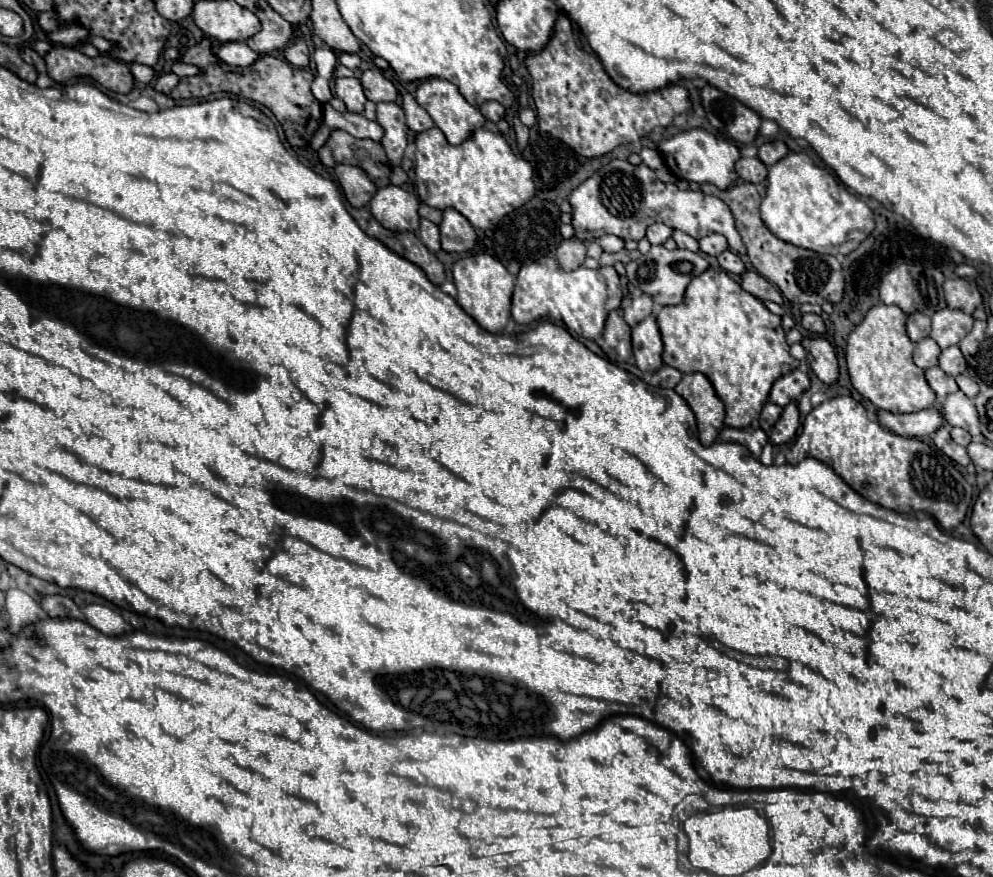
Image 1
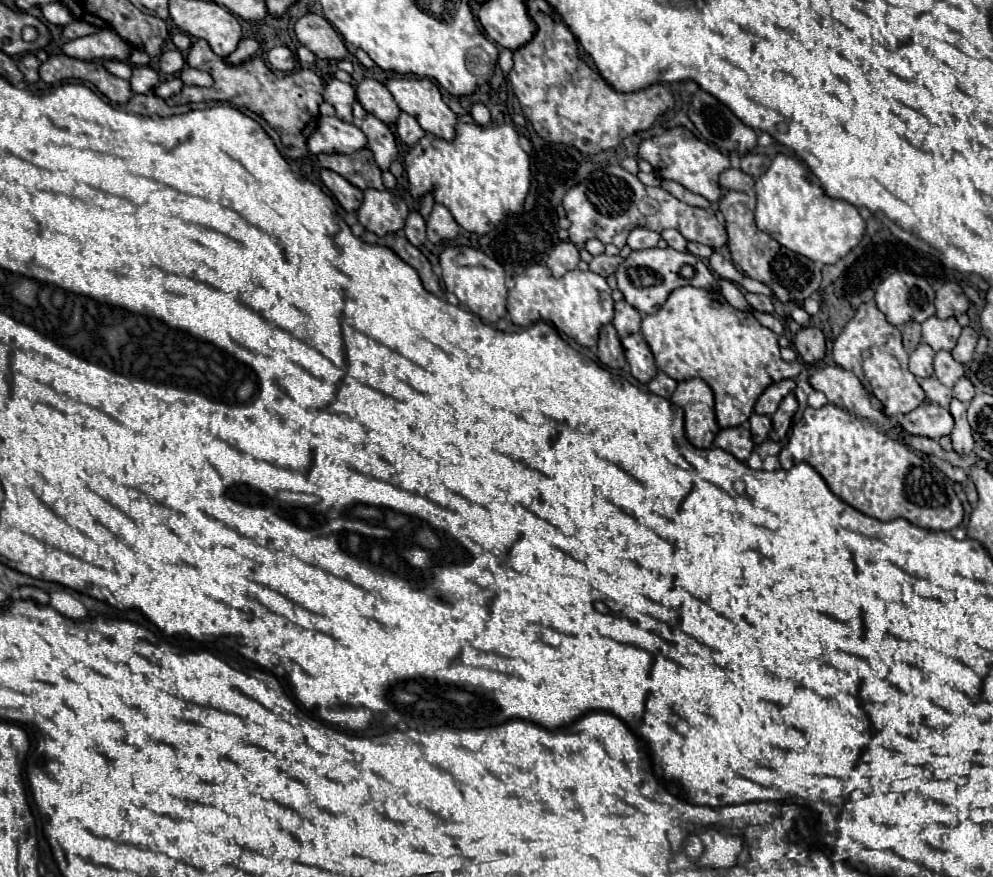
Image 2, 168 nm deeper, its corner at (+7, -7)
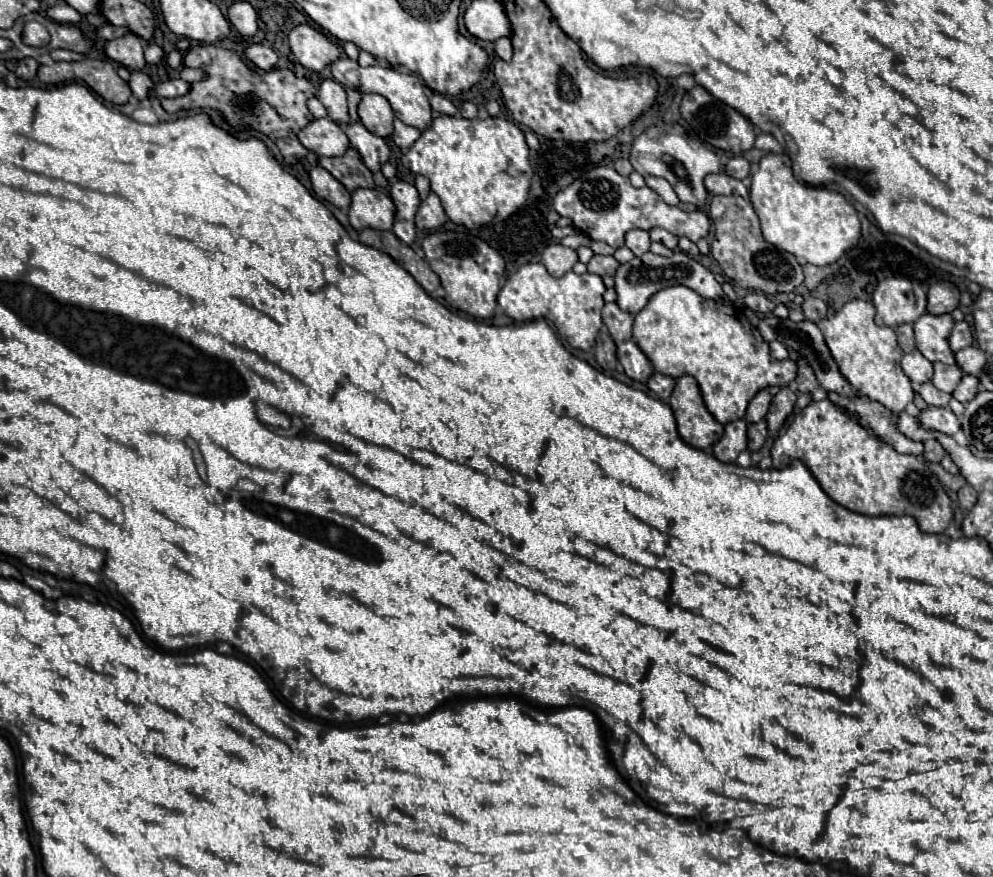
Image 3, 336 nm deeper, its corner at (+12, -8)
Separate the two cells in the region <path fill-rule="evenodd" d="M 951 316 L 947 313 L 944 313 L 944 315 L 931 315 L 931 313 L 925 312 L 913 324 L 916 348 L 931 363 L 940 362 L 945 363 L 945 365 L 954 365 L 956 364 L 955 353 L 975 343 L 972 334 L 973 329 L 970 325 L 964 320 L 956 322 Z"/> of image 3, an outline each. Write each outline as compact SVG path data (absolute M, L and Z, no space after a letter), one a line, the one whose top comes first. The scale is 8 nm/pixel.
M926 313L913 324L916 348L931 363L956 364L955 353L949 346L949 337L955 320L951 314L931 315Z
M964 320L955 322L949 337L949 346L954 353L975 343L972 330L970 325Z

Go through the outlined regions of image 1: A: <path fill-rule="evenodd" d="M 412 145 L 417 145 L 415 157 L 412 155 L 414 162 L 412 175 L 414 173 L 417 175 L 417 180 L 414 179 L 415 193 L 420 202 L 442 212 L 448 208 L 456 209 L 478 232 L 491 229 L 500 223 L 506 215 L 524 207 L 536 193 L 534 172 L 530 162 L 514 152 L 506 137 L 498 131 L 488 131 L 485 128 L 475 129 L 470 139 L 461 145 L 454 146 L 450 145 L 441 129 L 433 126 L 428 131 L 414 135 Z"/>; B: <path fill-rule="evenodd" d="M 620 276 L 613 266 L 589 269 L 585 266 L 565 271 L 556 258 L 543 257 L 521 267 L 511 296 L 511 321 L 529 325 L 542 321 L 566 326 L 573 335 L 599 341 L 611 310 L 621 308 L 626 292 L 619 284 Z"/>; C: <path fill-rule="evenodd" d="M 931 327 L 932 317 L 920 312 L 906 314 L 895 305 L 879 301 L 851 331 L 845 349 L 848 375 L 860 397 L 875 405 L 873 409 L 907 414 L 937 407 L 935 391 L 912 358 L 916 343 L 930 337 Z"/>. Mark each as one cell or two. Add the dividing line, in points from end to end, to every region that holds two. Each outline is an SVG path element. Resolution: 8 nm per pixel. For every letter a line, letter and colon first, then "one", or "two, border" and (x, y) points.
A: one
B: one
C: two, border (908, 314), (906, 316), (905, 331), (915, 344)

